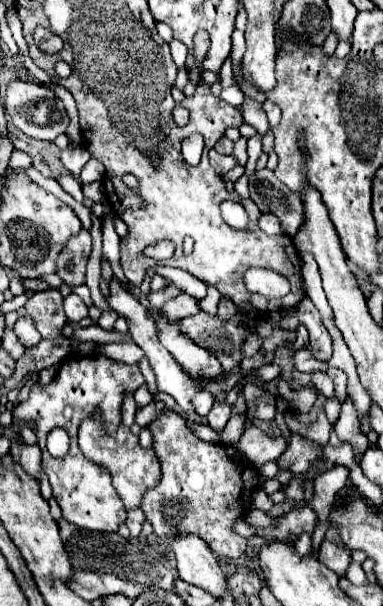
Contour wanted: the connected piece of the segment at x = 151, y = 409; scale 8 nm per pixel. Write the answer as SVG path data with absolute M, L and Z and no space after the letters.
M152 401L150 404L145 406L142 409L138 409L136 412L135 422L140 427L145 427L150 425L154 420L156 420L161 414L164 414L166 411L166 408L161 411L161 413L158 413L156 411L156 403Z

